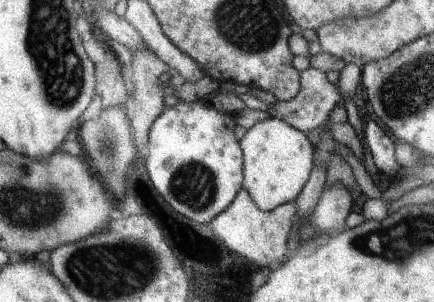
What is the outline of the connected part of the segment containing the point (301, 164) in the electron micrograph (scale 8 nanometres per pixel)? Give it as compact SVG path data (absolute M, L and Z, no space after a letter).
M270 116L252 125L239 143L243 152L243 187L250 193L254 204L263 211L271 211L285 202L294 201L315 165L314 144L307 134Z

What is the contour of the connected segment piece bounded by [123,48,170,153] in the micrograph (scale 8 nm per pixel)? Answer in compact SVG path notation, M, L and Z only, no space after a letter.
M148 48L139 49L138 51L130 51L134 54L132 59L132 66L123 67L126 74L130 77L134 84L134 96L130 101L130 120L131 132L133 133L133 140L135 146L143 153L146 150L147 142L149 141L149 132L152 123L158 118L162 112L165 111L164 96L165 87L161 84L160 76L163 72L170 70L170 67L156 56Z

